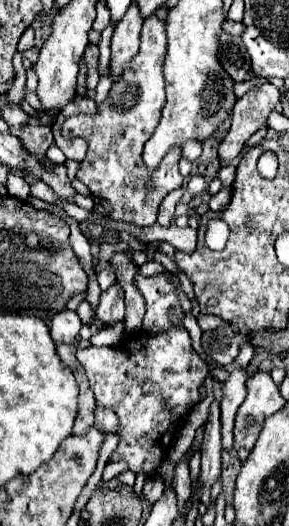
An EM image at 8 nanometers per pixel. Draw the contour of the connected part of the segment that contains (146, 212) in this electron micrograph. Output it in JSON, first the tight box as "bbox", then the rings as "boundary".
{"bbox":[63,16,183,226],"boundary":[[[149,16],[143,22],[141,28],[141,46],[139,46],[139,54],[125,64],[123,74],[119,76],[117,82],[113,82],[113,88],[109,92],[109,96],[97,106],[97,112],[91,116],[85,114],[77,114],[69,120],[65,120],[63,124],[63,132],[65,136],[79,136],[83,140],[87,140],[87,153],[85,158],[79,162],[79,170],[77,170],[77,178],[89,188],[89,192],[93,196],[99,196],[103,200],[107,200],[111,204],[111,212],[109,218],[111,220],[121,220],[121,222],[133,222],[137,226],[151,226],[157,222],[157,208],[163,202],[163,198],[175,190],[181,188],[183,184],[183,176],[179,174],[179,160],[181,160],[181,146],[173,146],[167,156],[161,160],[157,172],[149,172],[141,152],[145,142],[149,140],[149,136],[155,132],[159,118],[161,118],[161,110],[165,106],[165,82],[163,82],[163,72],[161,72],[161,64],[165,60],[165,22],[157,20],[155,16]]]}

